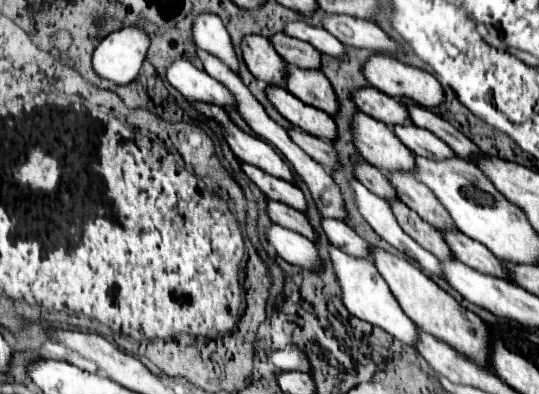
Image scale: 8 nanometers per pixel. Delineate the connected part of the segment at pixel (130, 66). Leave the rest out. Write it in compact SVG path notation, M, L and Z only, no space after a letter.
M123 28L109 34L93 52L93 70L99 78L117 86L129 84L141 70L149 36L139 28Z

